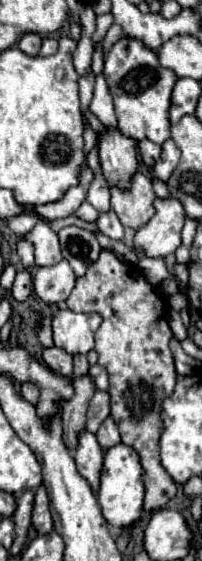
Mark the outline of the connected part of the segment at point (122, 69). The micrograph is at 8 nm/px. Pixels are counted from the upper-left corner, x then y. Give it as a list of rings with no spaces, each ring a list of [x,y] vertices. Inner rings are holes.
[[[122,37],[104,59],[104,79],[114,99],[120,133],[130,139],[150,139],[162,145],[170,139],[170,97],[178,77],[158,65],[158,57],[142,41]]]

